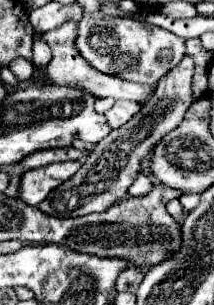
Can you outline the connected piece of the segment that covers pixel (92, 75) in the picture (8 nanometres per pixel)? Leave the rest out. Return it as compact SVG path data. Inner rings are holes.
M67 22L57 30L49 30L43 34L43 40L49 44L49 48L53 50L53 60L49 62L45 74L49 78L51 84L59 84L59 86L83 86L89 94L93 94L95 98L115 98L115 100L135 100L139 104L143 104L151 94L153 94L153 86L143 86L143 84L135 84L135 82L127 82L115 76L107 76L101 74L99 70L95 70L93 66L89 66L81 54L75 48L75 38L77 38L77 24L75 22Z

